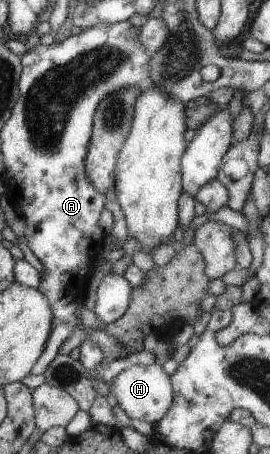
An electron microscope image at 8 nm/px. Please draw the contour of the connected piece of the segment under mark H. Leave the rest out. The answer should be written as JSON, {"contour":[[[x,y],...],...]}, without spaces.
{"contour":[[[155,363],[146,366],[132,365],[123,369],[113,378],[112,391],[115,404],[125,411],[128,418],[146,421],[153,425],[163,417],[173,398],[169,377],[163,372],[163,368]]]}

